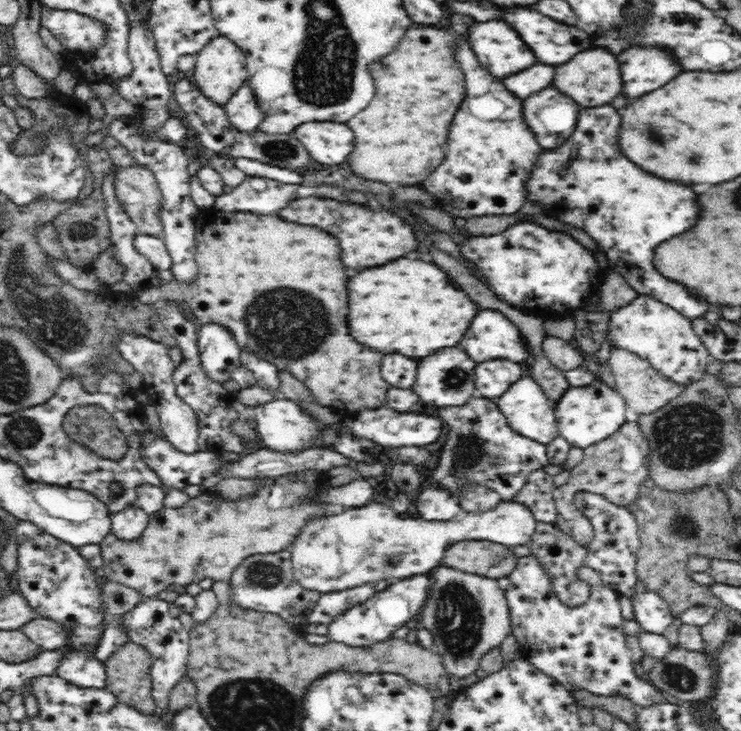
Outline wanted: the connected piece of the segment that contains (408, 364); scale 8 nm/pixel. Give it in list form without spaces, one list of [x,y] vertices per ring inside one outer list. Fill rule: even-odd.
[[[384,356],[380,362],[380,374],[384,382],[397,389],[410,388],[416,378],[416,362],[404,356]]]

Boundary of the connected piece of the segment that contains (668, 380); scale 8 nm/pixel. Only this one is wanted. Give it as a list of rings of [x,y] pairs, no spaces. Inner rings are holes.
[[[612,350],[608,363],[617,384],[616,390],[625,400],[626,406],[633,408],[636,413],[654,412],[687,389],[684,382],[662,374],[649,360],[625,350]]]

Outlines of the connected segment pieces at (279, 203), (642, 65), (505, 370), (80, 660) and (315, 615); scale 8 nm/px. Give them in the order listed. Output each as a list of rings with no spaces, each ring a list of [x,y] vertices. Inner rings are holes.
[[[246,175],[228,194],[216,198],[214,208],[217,212],[274,214],[294,198],[294,190],[294,184]]]
[[[629,47],[616,56],[622,78],[622,96],[638,98],[670,82],[678,72],[674,57],[662,49]]]
[[[490,360],[476,366],[476,390],[480,396],[494,400],[515,380],[522,377],[520,363],[514,364],[510,360]]]
[[[72,655],[60,666],[58,677],[80,688],[105,688],[106,672],[103,663],[92,655]]]
[[[368,582],[344,590],[332,590],[333,592],[322,593],[312,613],[307,616],[304,623],[328,624],[334,616],[342,613],[356,604],[372,599],[376,594],[376,583]]]

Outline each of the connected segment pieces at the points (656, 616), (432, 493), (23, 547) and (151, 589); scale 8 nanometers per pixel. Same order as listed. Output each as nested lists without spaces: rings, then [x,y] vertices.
[[[648,590],[634,600],[633,606],[636,621],[646,633],[664,634],[676,617],[668,603]]]
[[[434,487],[419,490],[412,497],[411,504],[416,512],[416,519],[426,522],[441,523],[454,520],[461,508],[456,499],[452,499],[446,491]]]
[[[28,521],[16,525],[18,544],[17,586],[32,607],[42,611],[46,619],[67,622],[72,636],[69,646],[94,646],[102,634],[102,620],[106,616],[99,612],[98,583],[96,574],[87,568],[85,559],[76,548],[59,540]]]
[[[284,476],[277,477],[266,485],[256,496],[240,502],[228,502],[220,499],[218,495],[201,493],[191,498],[180,508],[162,507],[149,514],[148,522],[140,536],[133,540],[124,540],[110,530],[98,544],[103,559],[103,570],[109,581],[116,581],[130,588],[136,589],[143,598],[158,597],[162,590],[170,584],[188,585],[199,583],[210,578],[214,581],[230,579],[234,570],[247,558],[254,554],[273,554],[283,551],[289,546],[300,526],[310,516],[328,514],[326,505],[306,505],[298,502],[300,496],[308,494],[310,488],[317,484],[290,483]]]

